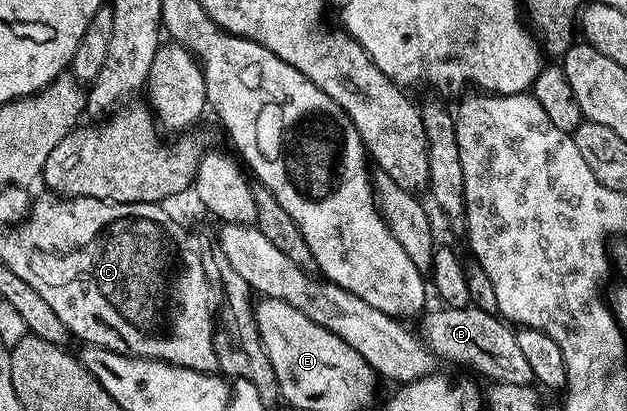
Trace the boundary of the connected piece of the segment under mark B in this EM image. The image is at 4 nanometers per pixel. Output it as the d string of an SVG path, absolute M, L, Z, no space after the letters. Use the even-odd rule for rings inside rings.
M471 305L438 309L425 312L418 321L420 322L418 333L422 341L431 348L437 358L468 365L495 382L509 381L514 384L533 382L530 364L521 352L515 330L505 320L497 314L480 311Z

